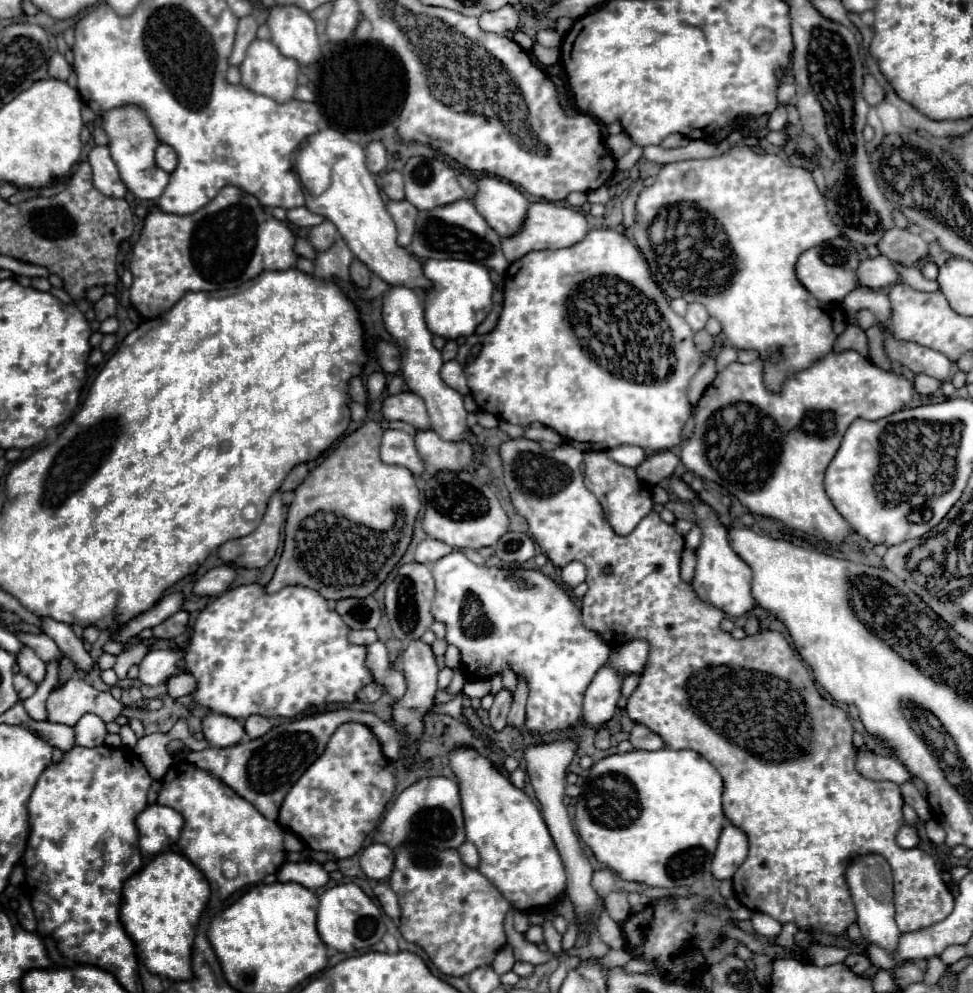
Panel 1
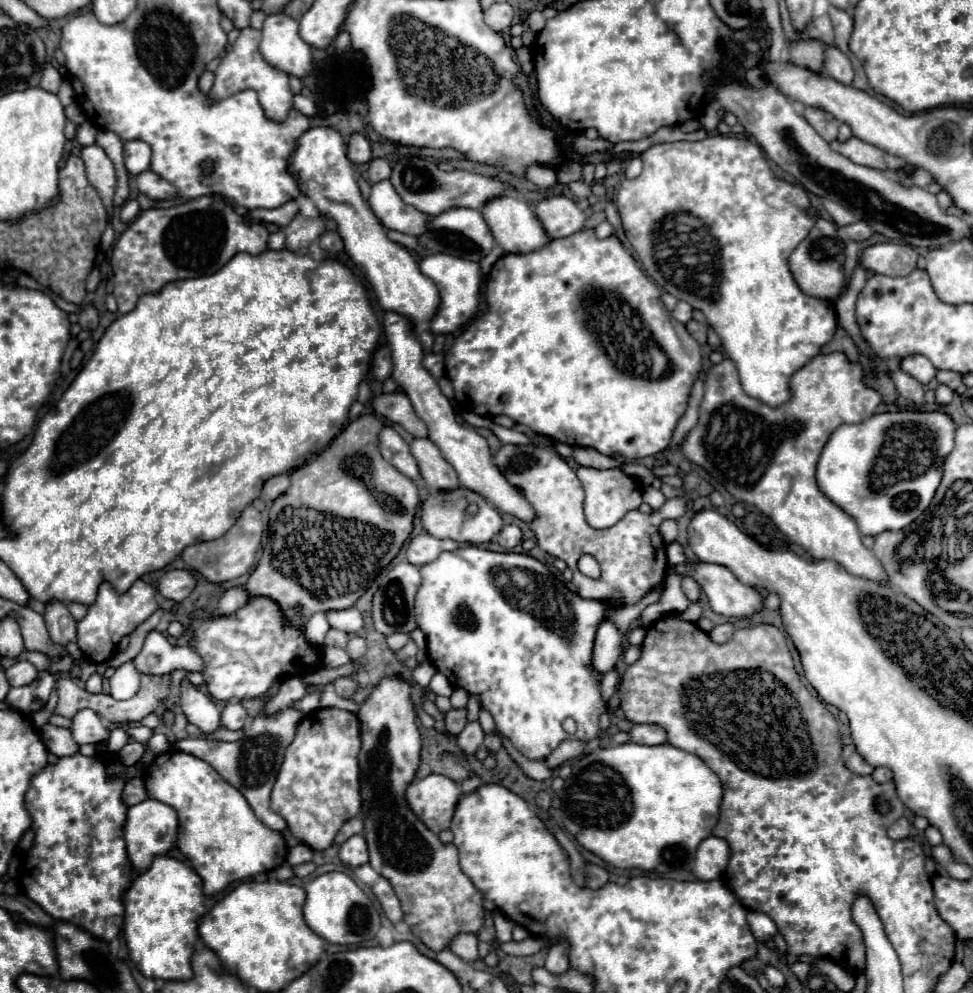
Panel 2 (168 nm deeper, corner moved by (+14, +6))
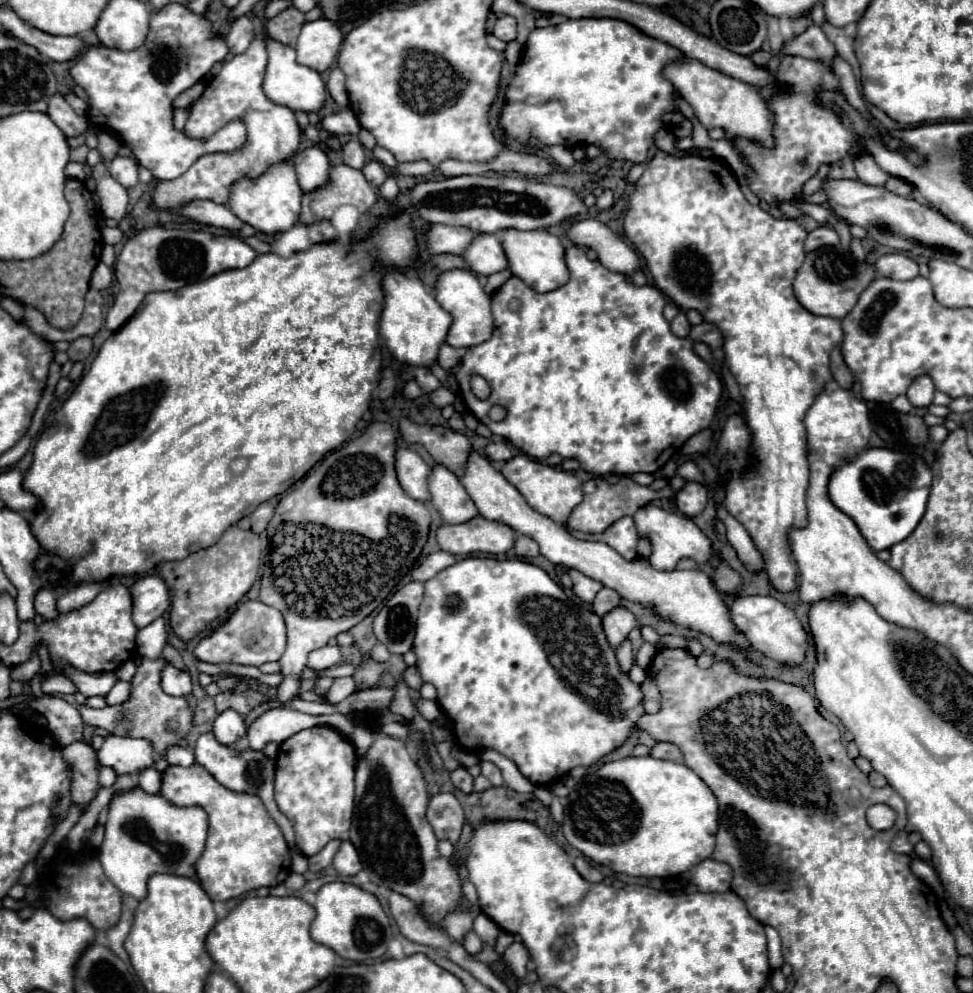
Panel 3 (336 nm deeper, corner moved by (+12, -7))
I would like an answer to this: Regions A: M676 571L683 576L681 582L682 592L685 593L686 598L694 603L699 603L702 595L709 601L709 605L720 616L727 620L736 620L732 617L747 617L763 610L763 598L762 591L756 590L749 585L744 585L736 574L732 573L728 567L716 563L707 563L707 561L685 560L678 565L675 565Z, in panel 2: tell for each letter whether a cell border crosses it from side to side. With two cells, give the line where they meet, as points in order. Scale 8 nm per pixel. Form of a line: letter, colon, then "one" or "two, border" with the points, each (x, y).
A: two, border (684, 577), (690, 577), (699, 586), (702, 594)

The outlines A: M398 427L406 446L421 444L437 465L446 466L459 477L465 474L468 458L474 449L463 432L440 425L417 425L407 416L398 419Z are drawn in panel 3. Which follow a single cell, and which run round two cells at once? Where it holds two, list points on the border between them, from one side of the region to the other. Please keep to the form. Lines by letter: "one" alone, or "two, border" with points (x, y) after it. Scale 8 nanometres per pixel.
A: one

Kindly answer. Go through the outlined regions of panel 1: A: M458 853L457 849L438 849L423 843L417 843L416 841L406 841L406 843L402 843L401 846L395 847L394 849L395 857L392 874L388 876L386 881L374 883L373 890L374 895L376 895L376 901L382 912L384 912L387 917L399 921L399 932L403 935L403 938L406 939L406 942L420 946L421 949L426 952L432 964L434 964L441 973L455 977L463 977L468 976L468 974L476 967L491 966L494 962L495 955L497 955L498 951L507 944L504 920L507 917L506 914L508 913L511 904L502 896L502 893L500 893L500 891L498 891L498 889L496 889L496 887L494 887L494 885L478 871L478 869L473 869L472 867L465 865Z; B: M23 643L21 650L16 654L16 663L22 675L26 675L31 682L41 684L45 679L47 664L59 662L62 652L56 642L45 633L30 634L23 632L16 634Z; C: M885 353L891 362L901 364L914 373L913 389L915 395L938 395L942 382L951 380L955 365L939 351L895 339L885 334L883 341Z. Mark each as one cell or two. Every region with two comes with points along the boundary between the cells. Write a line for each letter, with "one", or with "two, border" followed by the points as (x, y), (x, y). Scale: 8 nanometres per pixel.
A: two, border (386, 881), (386, 884), (397, 896), (400, 908), (399, 920)
B: two, border (23, 644), (29, 646), (47, 663)
C: two, border (914, 374), (927, 374), (941, 382)

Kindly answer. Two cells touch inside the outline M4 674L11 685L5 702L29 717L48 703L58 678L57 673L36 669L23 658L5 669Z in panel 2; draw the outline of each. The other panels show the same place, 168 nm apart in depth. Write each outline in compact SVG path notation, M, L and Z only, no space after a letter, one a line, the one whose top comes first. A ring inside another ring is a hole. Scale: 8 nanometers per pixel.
M21 658L20 661L5 669L4 674L11 688L15 688L33 683L38 670L32 663Z
M38 670L36 680L22 687L10 688L5 702L12 705L13 710L31 716L48 703L53 687L58 678L57 673L48 670Z

